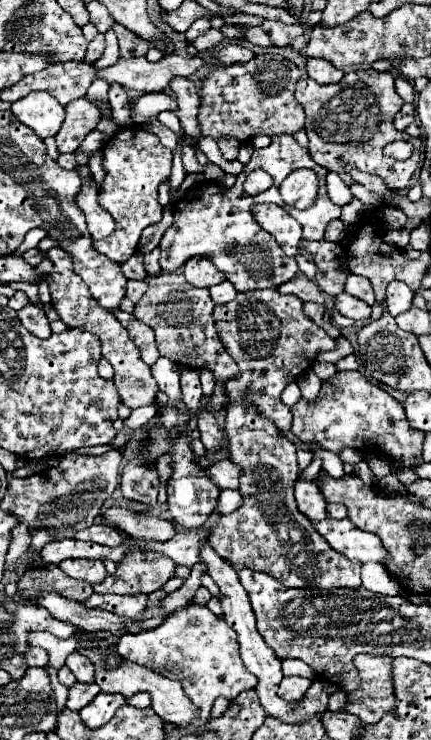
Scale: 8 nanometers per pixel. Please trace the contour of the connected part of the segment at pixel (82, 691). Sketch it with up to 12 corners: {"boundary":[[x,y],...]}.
{"boundary":[[75,682],[65,706],[79,712],[97,694],[99,686]]}

